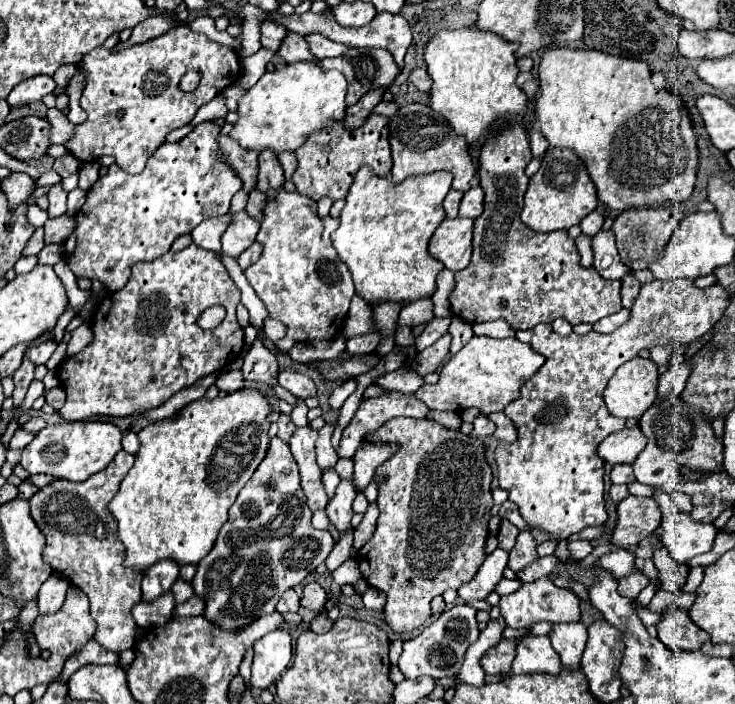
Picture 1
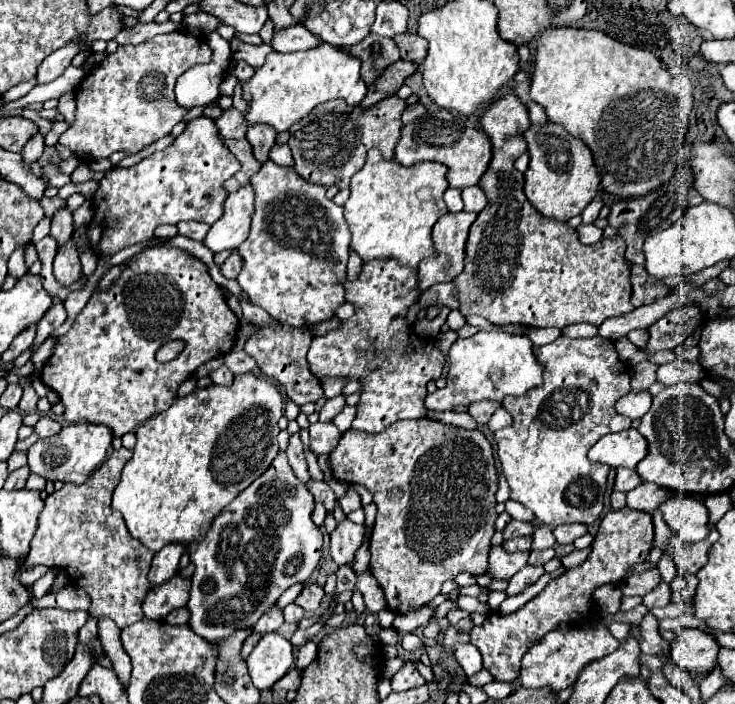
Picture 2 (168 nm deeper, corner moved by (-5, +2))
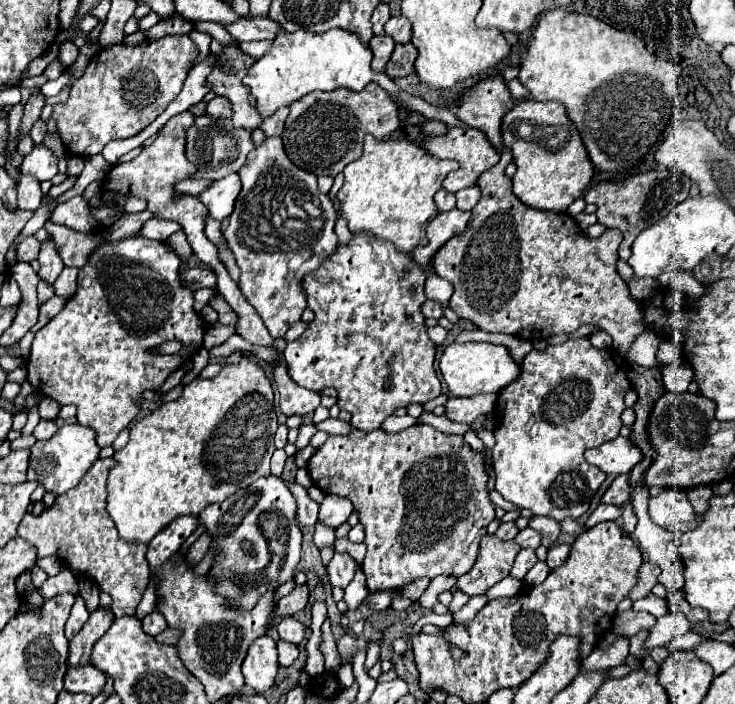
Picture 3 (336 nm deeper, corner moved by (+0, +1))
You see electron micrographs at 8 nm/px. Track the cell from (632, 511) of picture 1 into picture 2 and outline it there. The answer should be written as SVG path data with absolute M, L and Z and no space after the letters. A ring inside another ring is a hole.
M630 508L608 512L598 528L598 534L592 544L592 552L584 564L570 568L562 576L550 580L548 586L518 612L510 616L492 612L490 616L486 616L482 626L472 628L470 642L480 650L484 668L492 672L494 678L500 682L518 680L520 660L524 652L530 646L534 646L544 634L556 630L560 622L568 622L568 624L584 622L590 616L588 600L592 600L594 588L608 582L614 582L614 584L620 582L628 574L632 564L644 562L648 558L652 540L654 540L652 514L642 510L630 510Z

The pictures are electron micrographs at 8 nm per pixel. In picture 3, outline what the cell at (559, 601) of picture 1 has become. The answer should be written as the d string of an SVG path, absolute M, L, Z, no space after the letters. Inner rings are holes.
M521 549L515 563L513 563L513 569L511 569L511 575L517 577L517 579L523 579L525 573L537 563L537 557L535 557L535 551L533 549Z

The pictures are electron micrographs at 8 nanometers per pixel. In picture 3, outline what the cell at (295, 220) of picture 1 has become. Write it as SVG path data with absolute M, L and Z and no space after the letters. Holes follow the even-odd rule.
M265 137L263 143L249 153L247 163L239 169L239 177L243 189L237 197L233 215L229 217L231 223L225 231L225 239L235 255L237 267L241 269L241 293L255 307L271 337L283 337L287 329L301 319L301 313L307 307L305 293L301 291L301 279L309 271L315 271L337 247L333 203L329 195L319 193L315 175L301 171L289 161L281 137Z

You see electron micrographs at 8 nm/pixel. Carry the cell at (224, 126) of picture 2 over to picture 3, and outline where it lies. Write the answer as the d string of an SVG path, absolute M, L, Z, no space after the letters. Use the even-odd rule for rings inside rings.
M215 97L207 103L207 113L217 119L229 119L231 117L231 103L225 97Z

